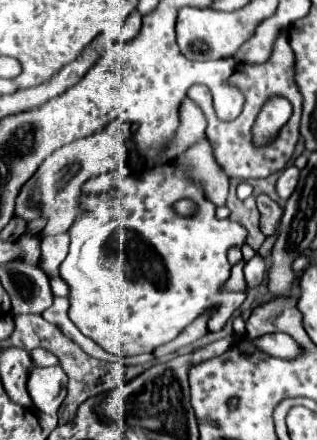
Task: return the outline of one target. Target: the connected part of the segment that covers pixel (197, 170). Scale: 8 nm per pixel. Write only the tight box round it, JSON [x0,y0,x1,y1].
[177,142,229,206]

